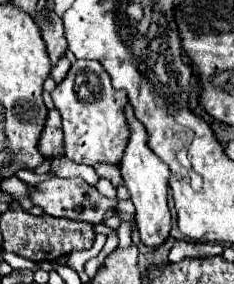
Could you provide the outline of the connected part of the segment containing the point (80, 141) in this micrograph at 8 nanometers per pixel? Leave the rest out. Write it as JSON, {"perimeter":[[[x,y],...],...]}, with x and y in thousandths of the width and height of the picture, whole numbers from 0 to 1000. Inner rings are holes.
{"perimeter":[[[325,211],[325,225],[299,239],[291,268],[231,310],[222,352],[239,380],[265,394],[265,451],[274,451],[274,542],[333,570],[333,577],[402,577],[402,570],[479,570],[504,577],[521,556],[521,535],[547,500],[547,430],[530,415],[530,373],[547,359],[538,324],[487,317],[470,296],[470,268],[444,246],[444,232],[419,211]],[[368,261],[376,289],[419,289],[419,303],[444,303],[444,324],[402,352],[342,352],[333,324],[316,310],[325,268]]]}

